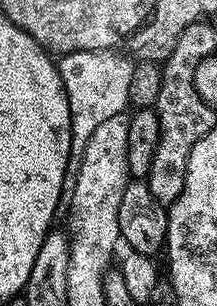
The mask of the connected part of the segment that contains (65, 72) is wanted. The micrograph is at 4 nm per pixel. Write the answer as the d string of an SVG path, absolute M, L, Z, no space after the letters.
M117 50L108 51L68 51L57 60L58 72L68 97L70 106L70 160L66 170L67 180L72 181L78 175L80 161L84 153L84 145L88 145L88 137L108 117L116 117L127 110L126 102L130 99L130 86L134 83L134 67L125 54L117 55Z

